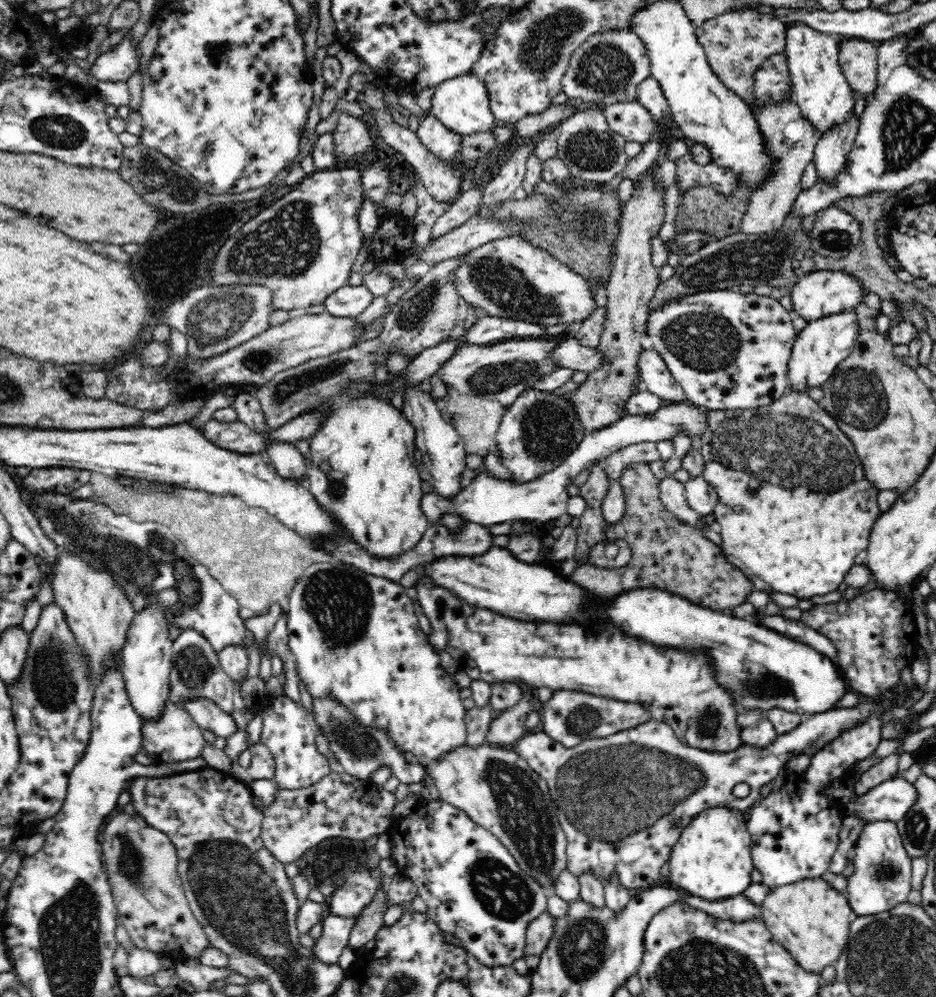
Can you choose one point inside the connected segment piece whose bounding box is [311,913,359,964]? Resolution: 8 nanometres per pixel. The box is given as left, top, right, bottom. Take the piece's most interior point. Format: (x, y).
(336, 930)

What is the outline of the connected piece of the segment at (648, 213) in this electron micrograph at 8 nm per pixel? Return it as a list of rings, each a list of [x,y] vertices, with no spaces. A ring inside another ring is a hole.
[[[660,160],[640,174],[635,181],[632,198],[622,207],[611,276],[606,286],[608,304],[605,307],[608,314],[597,347],[603,357],[603,363],[600,368],[589,372],[588,379],[580,383],[579,388],[569,396],[578,421],[586,431],[606,428],[629,416],[624,404],[632,394],[640,390],[640,386],[636,389],[636,384],[640,382],[638,360],[643,352],[640,340],[646,334],[650,304],[661,282],[659,270],[654,268],[650,259],[650,240],[658,236],[665,216],[664,191],[654,181],[654,171],[659,163]]]

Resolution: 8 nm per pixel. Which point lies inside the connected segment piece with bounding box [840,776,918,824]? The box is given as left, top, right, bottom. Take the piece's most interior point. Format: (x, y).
(892, 800)

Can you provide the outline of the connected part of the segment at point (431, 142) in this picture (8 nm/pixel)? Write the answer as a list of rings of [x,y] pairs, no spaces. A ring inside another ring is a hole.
[[[432,113],[421,118],[417,137],[434,156],[451,166],[452,159],[459,151],[462,134],[448,130]]]

